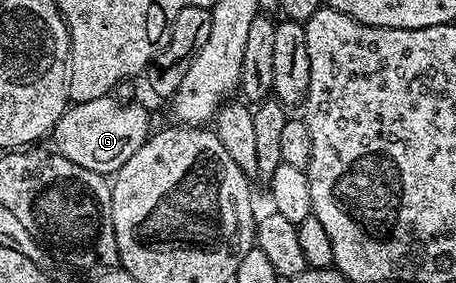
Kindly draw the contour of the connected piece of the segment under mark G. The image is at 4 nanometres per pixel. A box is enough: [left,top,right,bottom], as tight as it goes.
[52,96,152,176]

